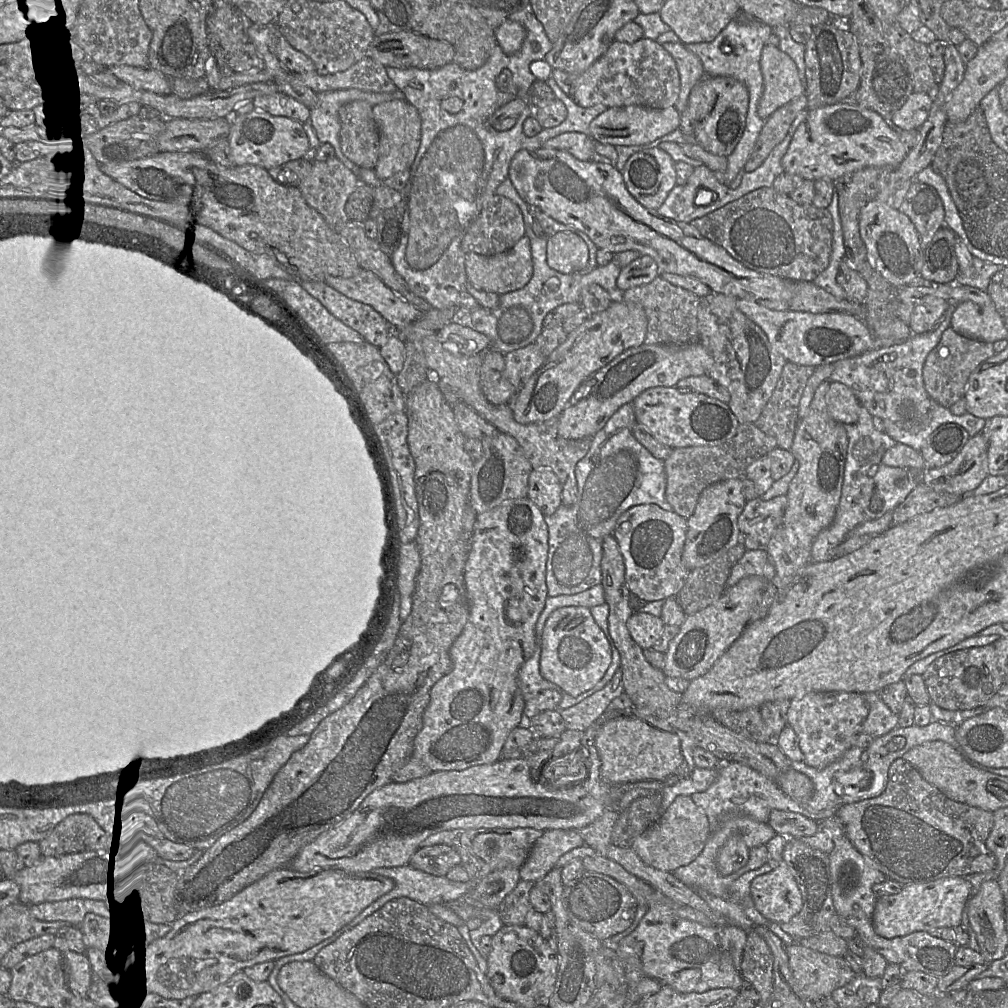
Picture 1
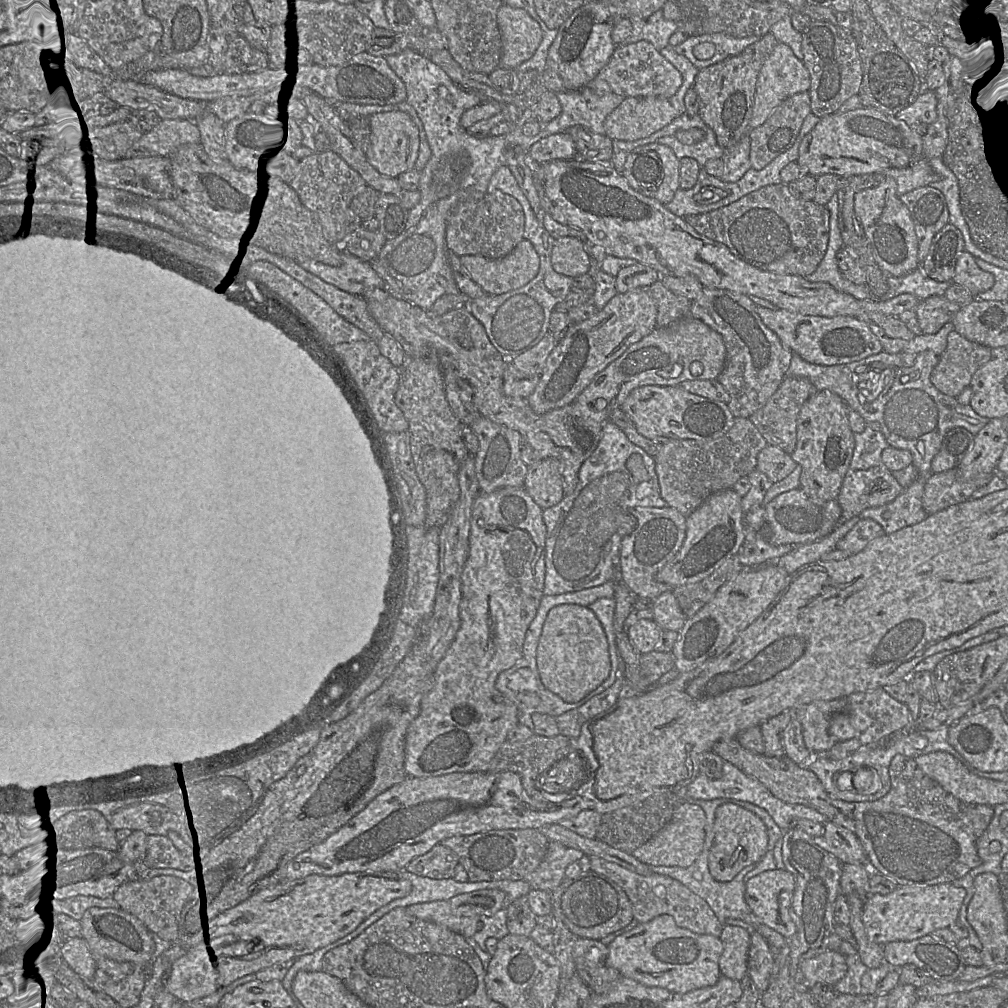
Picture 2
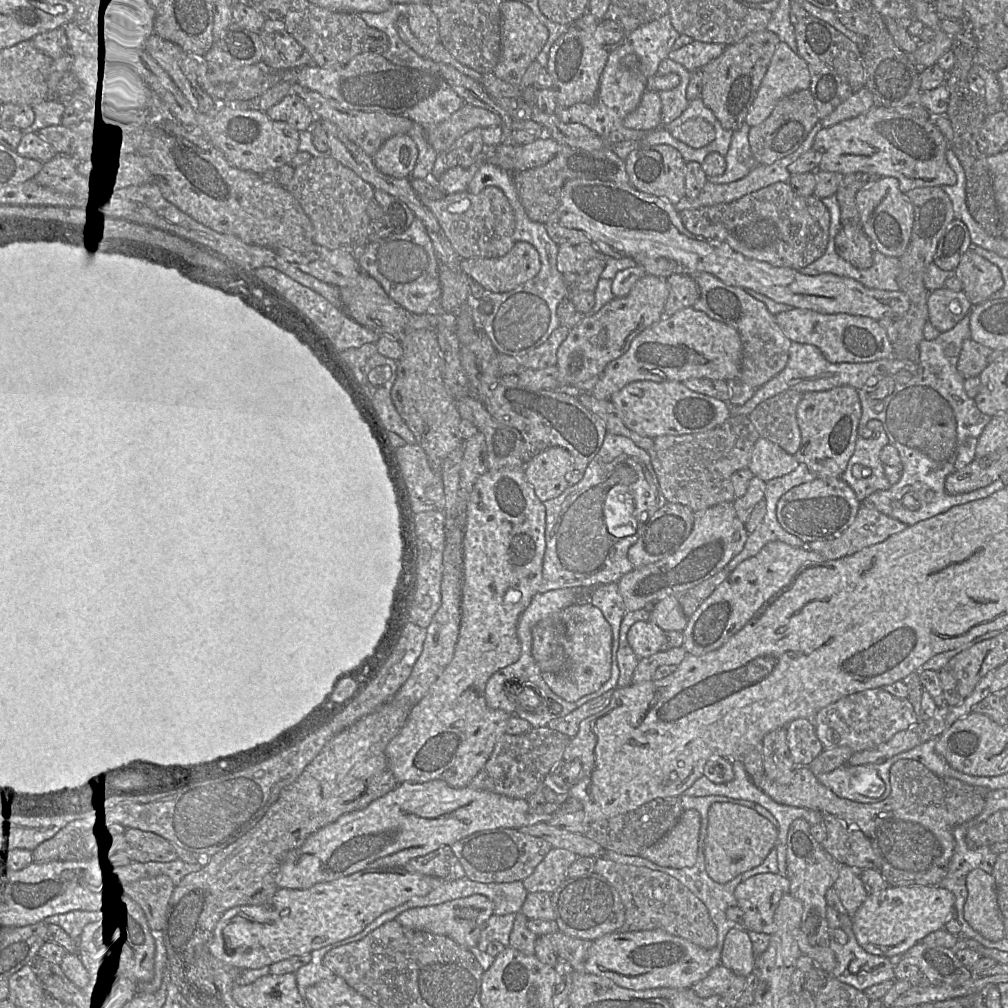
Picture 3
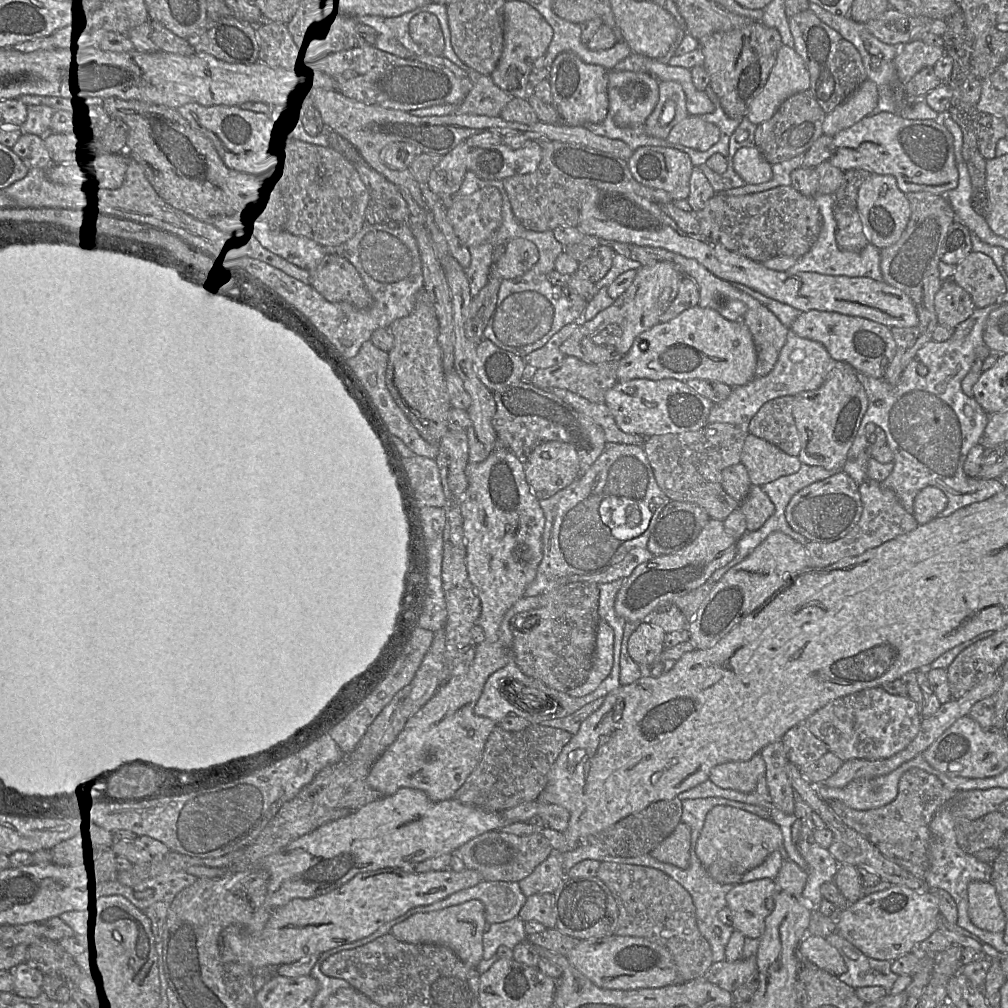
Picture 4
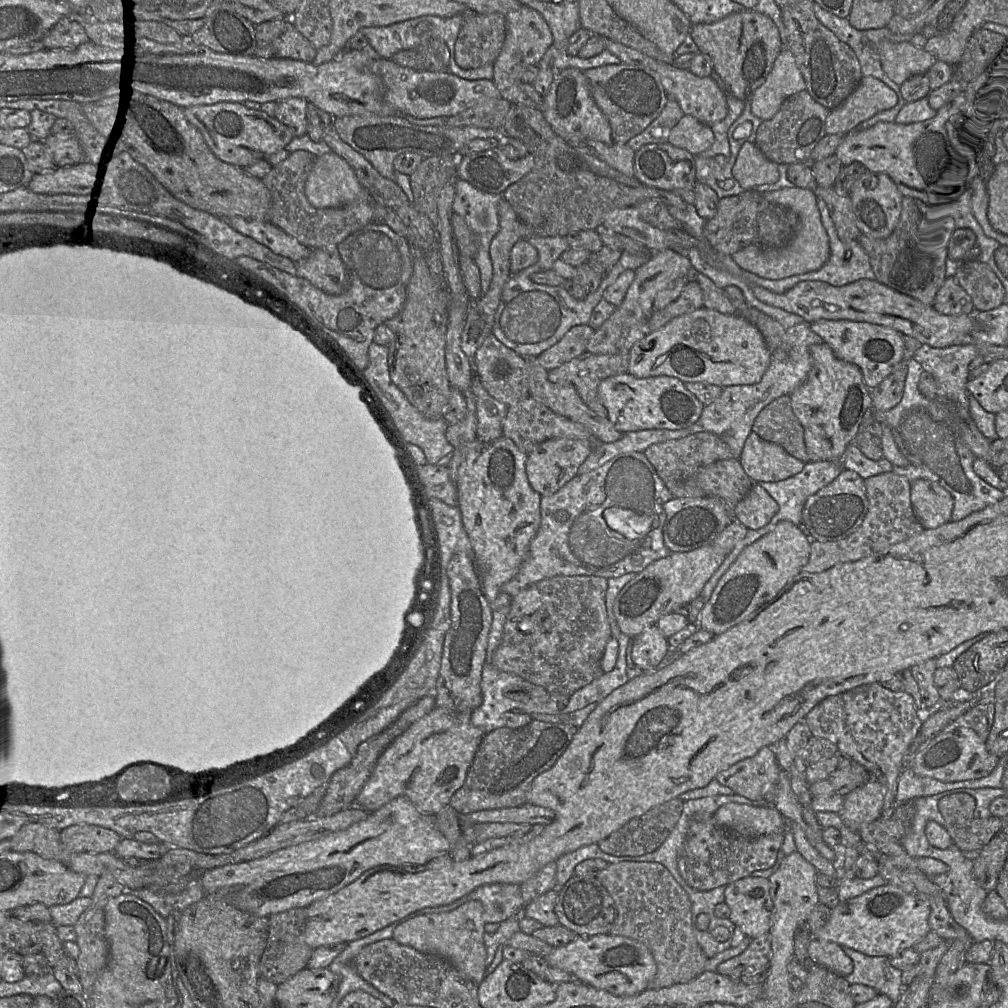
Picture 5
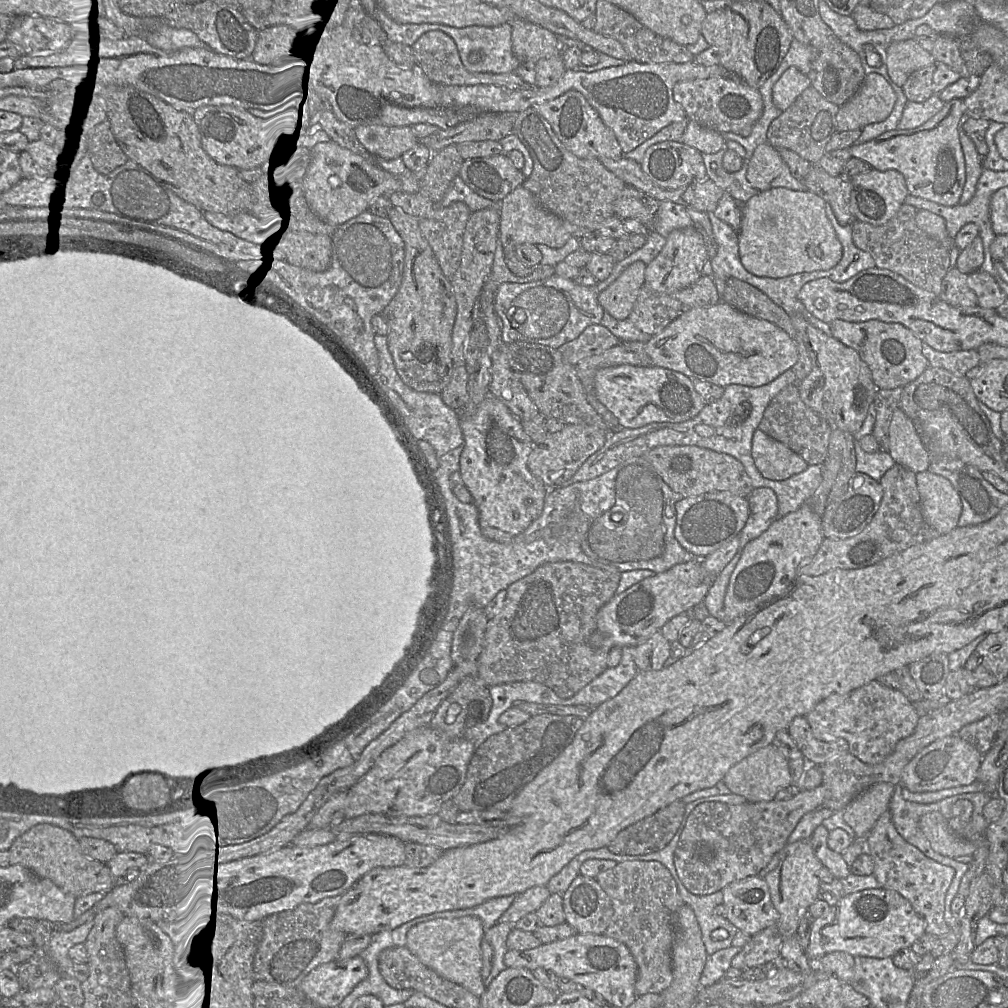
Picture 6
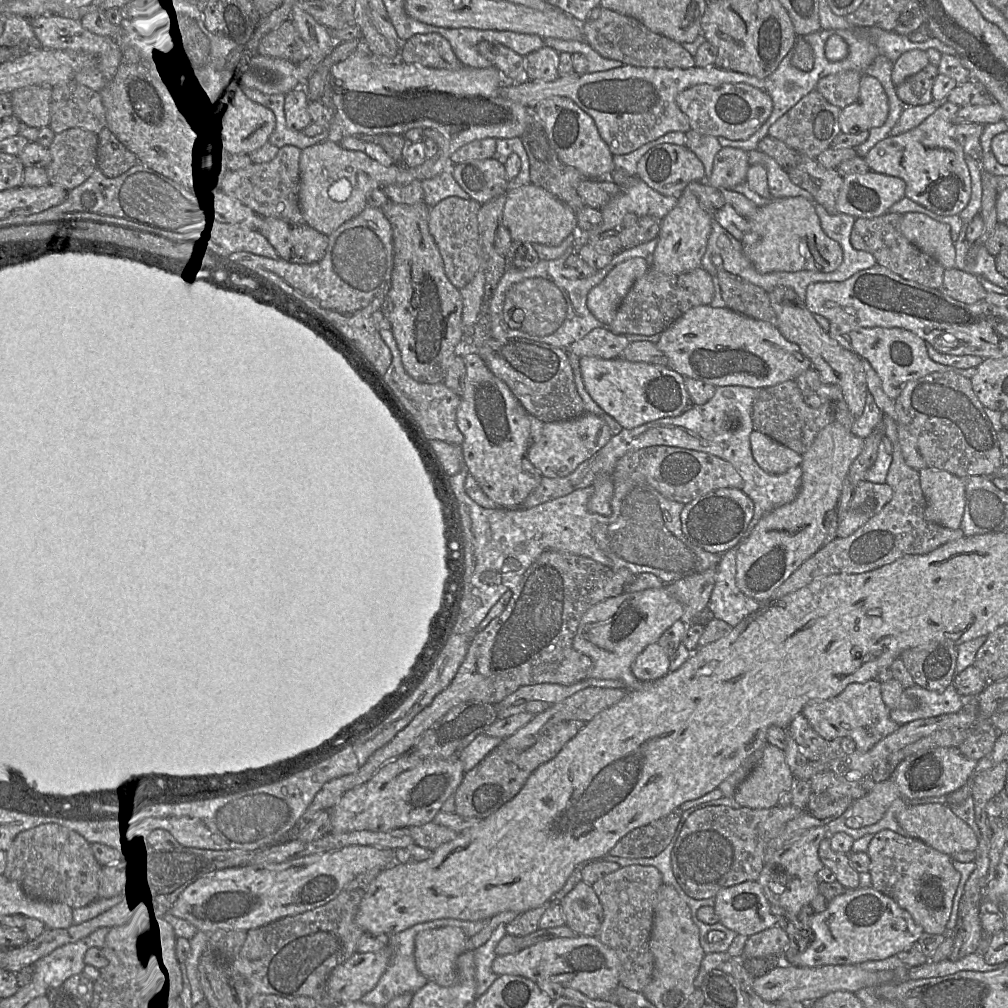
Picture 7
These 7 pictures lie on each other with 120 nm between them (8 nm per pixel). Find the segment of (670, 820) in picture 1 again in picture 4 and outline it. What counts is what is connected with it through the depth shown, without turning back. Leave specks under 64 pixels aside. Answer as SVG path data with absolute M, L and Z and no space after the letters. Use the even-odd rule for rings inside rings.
M680 822L649 854L660 862L687 869L690 866L690 844L691 829L687 824Z

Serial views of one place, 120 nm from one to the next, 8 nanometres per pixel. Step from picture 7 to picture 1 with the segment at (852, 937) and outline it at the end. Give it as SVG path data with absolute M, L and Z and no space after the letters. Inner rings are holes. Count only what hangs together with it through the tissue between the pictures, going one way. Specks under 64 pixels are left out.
M946 877L926 883L905 885L898 894L878 897L872 924L881 937L892 939L917 931L962 924L962 913L971 898L972 884L965 877Z

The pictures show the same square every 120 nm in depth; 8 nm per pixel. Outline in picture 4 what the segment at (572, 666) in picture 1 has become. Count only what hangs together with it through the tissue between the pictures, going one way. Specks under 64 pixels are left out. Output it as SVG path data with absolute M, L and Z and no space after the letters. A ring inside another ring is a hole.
M600 619L596 633L596 648L591 671L587 680L566 693L572 697L586 696L595 691L610 674L614 662L614 631Z

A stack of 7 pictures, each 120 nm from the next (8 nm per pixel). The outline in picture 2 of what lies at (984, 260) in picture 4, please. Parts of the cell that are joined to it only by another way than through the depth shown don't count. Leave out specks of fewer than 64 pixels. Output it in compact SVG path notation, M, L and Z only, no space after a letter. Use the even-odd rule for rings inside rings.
M964 249L957 259L952 283L963 285L976 297L981 292L990 290L995 278L993 274L982 270L975 257Z

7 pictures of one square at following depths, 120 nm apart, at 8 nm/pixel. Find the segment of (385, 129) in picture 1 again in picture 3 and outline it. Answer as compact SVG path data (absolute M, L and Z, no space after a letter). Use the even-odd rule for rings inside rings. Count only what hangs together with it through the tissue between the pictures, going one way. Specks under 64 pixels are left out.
M408 133L398 134L387 139L372 159L382 173L409 178L417 163L418 148Z

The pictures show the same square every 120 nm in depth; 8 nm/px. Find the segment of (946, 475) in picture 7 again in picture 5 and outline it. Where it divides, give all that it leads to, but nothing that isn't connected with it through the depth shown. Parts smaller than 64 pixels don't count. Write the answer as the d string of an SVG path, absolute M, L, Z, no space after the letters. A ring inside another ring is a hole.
M918 479L911 483L911 505L924 529L935 529L951 521L952 495L937 482Z

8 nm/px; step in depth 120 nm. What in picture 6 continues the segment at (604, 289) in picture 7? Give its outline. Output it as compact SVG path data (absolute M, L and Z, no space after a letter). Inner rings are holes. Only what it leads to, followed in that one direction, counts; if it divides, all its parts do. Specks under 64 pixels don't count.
M642 261L634 262L599 294L598 301L605 312L617 320L629 317L644 285L646 267L647 264Z

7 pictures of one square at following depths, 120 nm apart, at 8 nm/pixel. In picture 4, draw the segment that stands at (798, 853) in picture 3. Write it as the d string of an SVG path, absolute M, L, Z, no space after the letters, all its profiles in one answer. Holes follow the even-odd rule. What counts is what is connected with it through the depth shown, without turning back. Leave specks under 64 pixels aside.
M796 793L795 822L791 827L792 841L806 862L808 873L803 890L803 898L812 912L818 911L821 900L821 886L833 881L840 863L831 855L828 849L821 847L814 840L816 829L813 822L812 808Z

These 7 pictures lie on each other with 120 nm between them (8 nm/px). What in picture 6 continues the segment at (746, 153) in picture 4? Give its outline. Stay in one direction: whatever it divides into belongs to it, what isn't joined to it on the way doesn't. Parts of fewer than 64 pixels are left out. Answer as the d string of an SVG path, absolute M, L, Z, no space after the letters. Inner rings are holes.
M768 143L758 145L748 159L746 179L758 191L768 190L771 181L781 172L786 165L777 150Z

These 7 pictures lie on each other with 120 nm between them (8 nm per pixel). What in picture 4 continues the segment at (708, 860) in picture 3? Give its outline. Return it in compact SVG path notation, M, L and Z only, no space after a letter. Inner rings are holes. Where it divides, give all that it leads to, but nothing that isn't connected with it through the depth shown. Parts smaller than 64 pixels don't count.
M728 805L713 807L706 815L705 823L696 845L696 853L702 865L718 864L732 874L743 875L759 866L766 857L781 846L781 828L772 820Z

